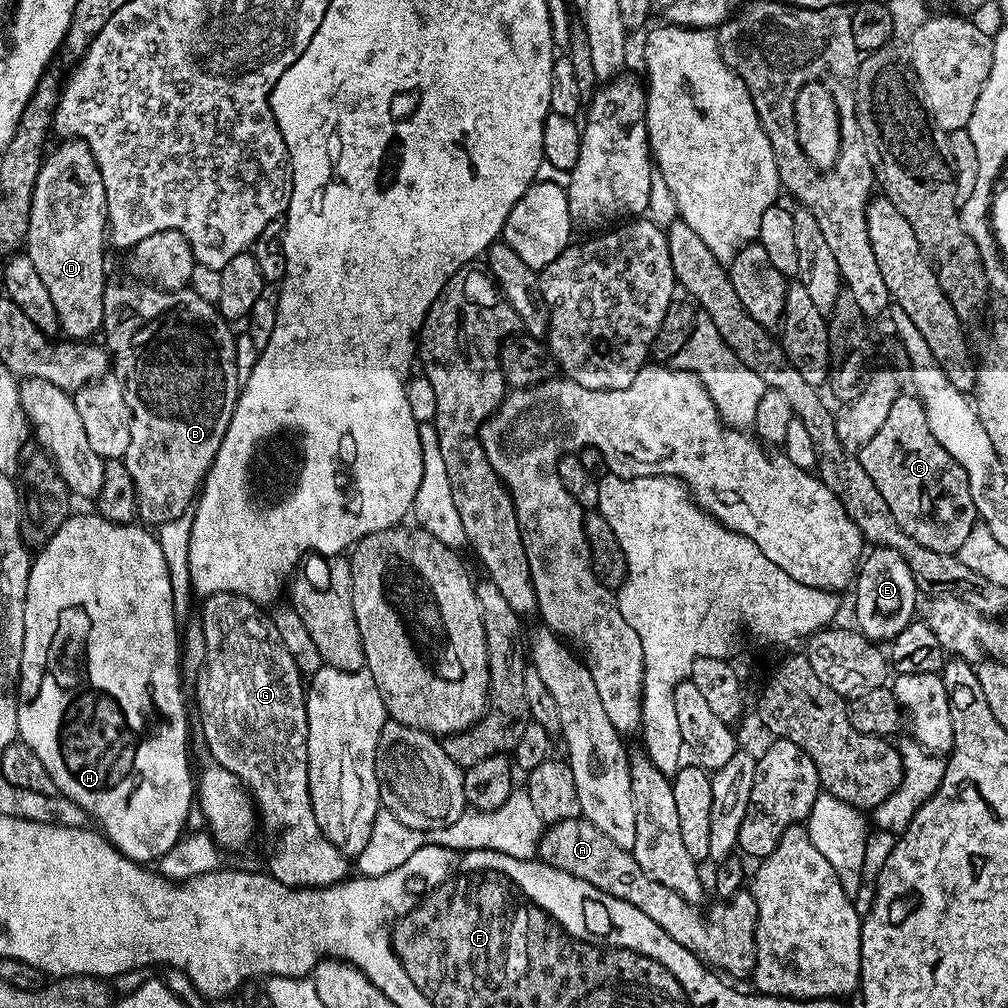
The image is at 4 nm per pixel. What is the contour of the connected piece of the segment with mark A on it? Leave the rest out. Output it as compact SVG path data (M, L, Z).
M583 818L547 825L540 838L538 856L543 863L582 882L590 882L590 886L614 898L622 898L622 902L630 902L630 906L638 906L638 910L642 910L646 918L654 918L654 922L658 922L658 926L662 926L662 930L666 930L674 942L686 946L705 965L719 970L725 977L733 976L728 977L733 981L747 981L751 977L756 961L758 926L758 904L754 902L751 891L735 892L723 902L716 902L720 904L714 905L705 916L699 916L696 913L697 905L683 900L677 892L670 890L670 886L654 882L654 878L650 878L650 874L638 866L629 849L610 842L610 838L606 838L598 826Z

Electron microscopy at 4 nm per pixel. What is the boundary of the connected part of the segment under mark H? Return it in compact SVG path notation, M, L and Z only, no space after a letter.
M98 514L91 515L69 515L54 538L50 538L50 542L46 542L31 561L24 603L22 666L16 698L18 736L34 750L34 754L38 754L42 766L46 766L46 774L54 778L57 793L78 802L78 806L86 810L95 823L97 820L103 835L115 848L131 860L156 862L185 835L184 823L188 820L188 811L194 808L194 768L192 772L188 765L188 716L184 710L186 693L182 687L182 636L178 628L176 632L178 621L174 614L174 594L170 590L170 570L166 570L162 546L147 527L136 522L115 524Z

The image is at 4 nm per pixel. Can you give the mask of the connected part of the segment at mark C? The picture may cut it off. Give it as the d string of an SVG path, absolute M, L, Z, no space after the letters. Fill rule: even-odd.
M901 394L896 399L894 406L890 406L890 414L886 414L886 422L882 422L878 434L866 442L858 459L862 470L866 470L874 486L878 486L882 498L886 498L886 506L890 506L894 522L898 522L907 536L935 552L959 553L962 542L966 542L970 530L978 523L974 501L970 496L970 483L962 466L938 444L938 439L930 432L926 410L917 395Z

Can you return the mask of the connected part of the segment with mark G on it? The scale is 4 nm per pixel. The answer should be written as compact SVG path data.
M219 592L207 597L203 604L198 623L206 636L208 664L207 671L200 676L194 707L200 711L200 732L212 755L209 757L239 778L255 801L258 824L265 832L268 875L291 888L324 888L327 884L338 884L349 875L350 860L321 834L314 818L308 789L308 715L302 674L298 666L294 666L294 658L290 658L290 650L286 650L276 625L267 615L263 616L260 613L263 611L247 596Z

